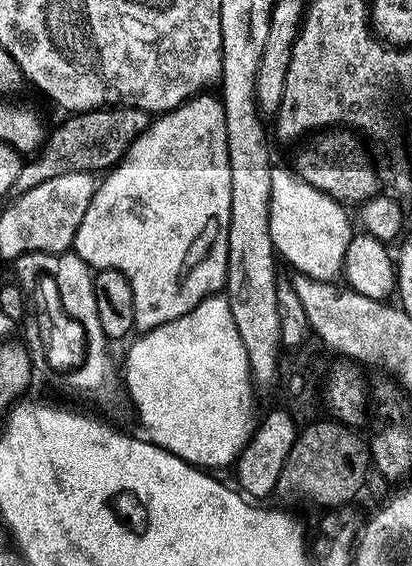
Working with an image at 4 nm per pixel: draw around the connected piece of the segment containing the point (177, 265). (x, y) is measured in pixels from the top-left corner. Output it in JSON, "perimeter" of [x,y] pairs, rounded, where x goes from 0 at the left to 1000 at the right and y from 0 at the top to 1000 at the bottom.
{"perimeter":[[[483,166],[461,171],[449,184],[425,191],[417,198],[391,200],[367,216],[347,233],[320,251],[303,276],[245,313],[228,339],[221,362],[206,373],[204,389],[182,410],[175,445],[192,452],[221,475],[269,473],[291,477],[301,491],[320,505],[320,519],[330,527],[328,581],[362,583],[379,576],[398,576],[466,546],[481,542],[488,530],[512,519],[541,514],[549,498],[549,472],[553,470],[553,399],[558,398],[558,373],[563,371],[563,307],[558,306],[558,281],[553,279],[553,244],[549,242],[549,196],[539,193],[539,178],[527,168]]]}

